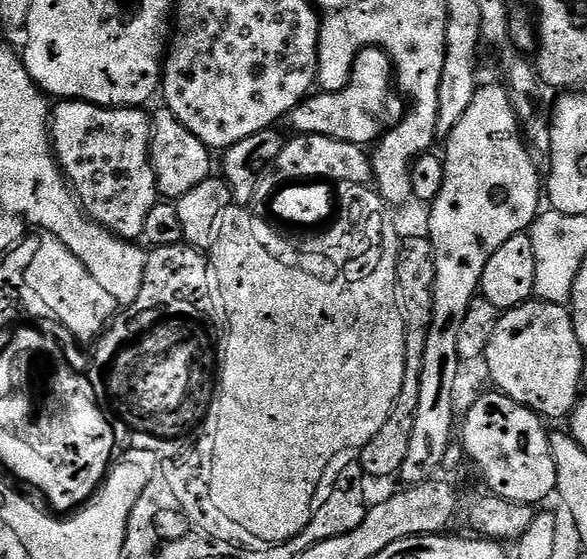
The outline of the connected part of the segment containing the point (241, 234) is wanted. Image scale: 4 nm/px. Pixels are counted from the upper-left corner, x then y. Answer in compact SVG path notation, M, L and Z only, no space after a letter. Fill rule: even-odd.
M349 185L344 188L340 194L340 198L345 202L345 211L343 213L343 222L338 223L336 229L330 233L326 239L316 239L316 241L303 241L300 237L293 239L284 239L271 224L265 219L260 219L257 215L252 215L245 205L230 205L227 209L223 209L223 213L217 222L217 236L215 237L215 245L207 252L208 262L217 268L217 275L223 280L225 286L224 296L231 301L231 321L233 322L233 335L230 343L224 349L219 359L219 382L215 387L213 403L209 407L209 412L205 415L205 422L199 428L199 438L205 442L206 447L217 451L217 463L213 463L213 496L215 506L221 507L221 511L225 511L225 515L230 515L232 519L237 519L237 523L241 523L241 527L246 528L248 533L254 537L263 537L272 542L282 543L297 534L303 533L303 529L311 521L313 516L313 498L317 492L319 481L323 477L323 473L333 460L338 458L342 453L348 452L349 447L360 449L367 445L367 441L371 441L371 437L375 437L375 433L379 433L379 429L383 425L387 425L387 417L391 417L395 401L399 397L399 389L403 389L403 377L405 376L405 326L403 325L403 317L399 313L399 305L395 301L395 269L397 268L397 254L401 248L401 239L398 238L395 225L393 224L393 215L390 208L385 202L385 198L369 185Z

